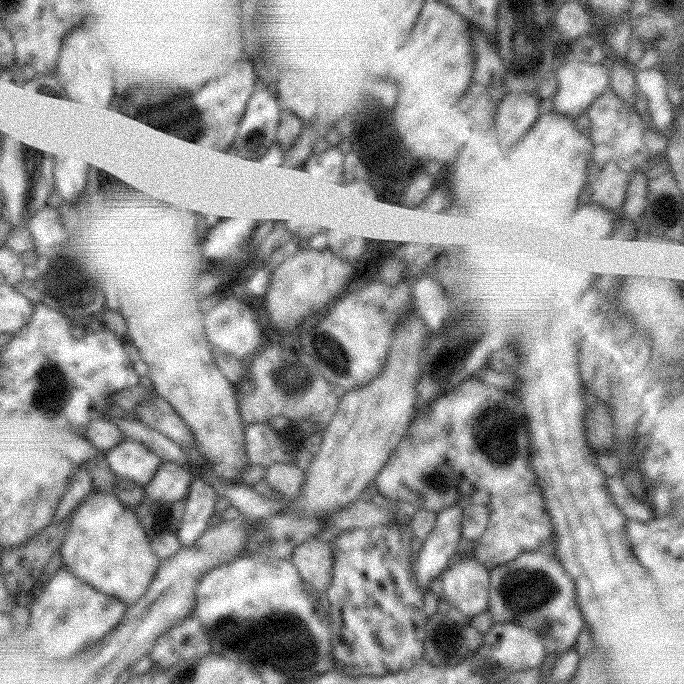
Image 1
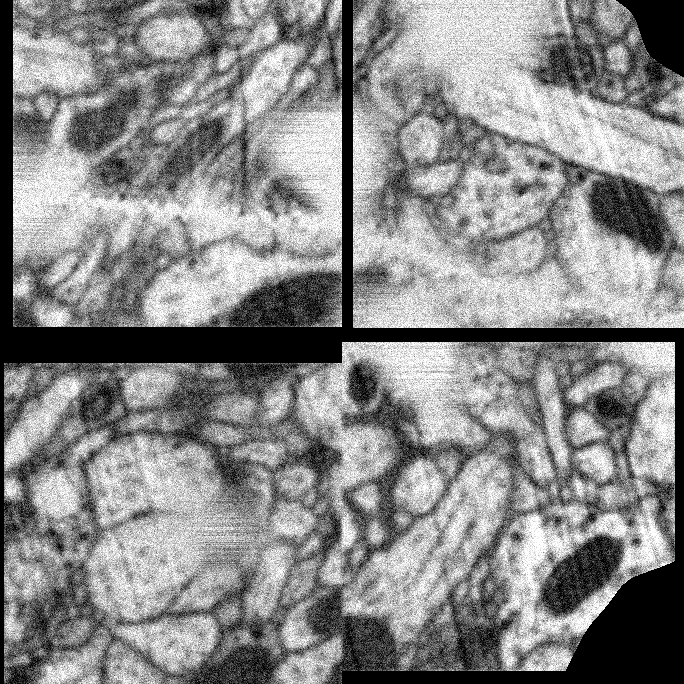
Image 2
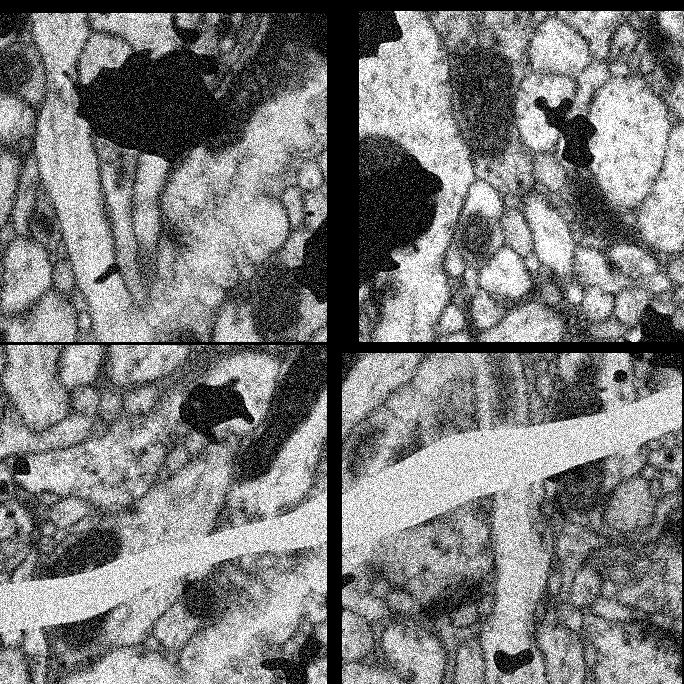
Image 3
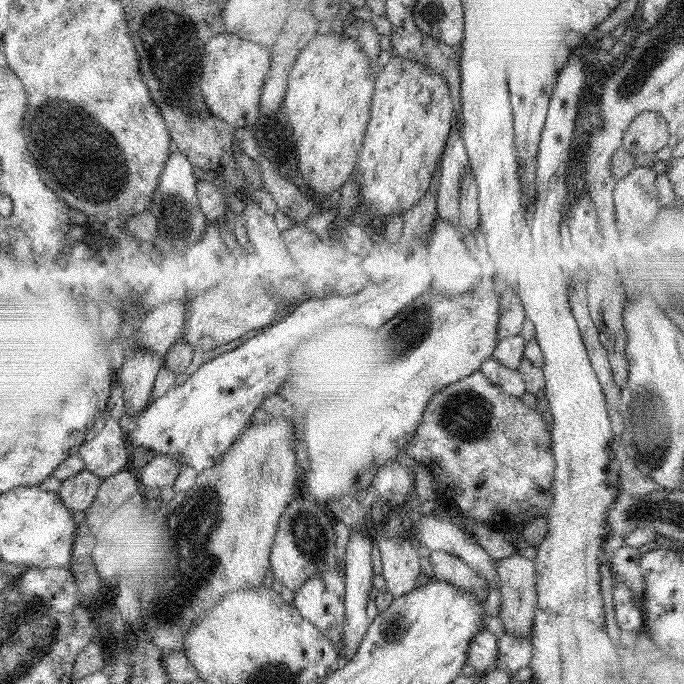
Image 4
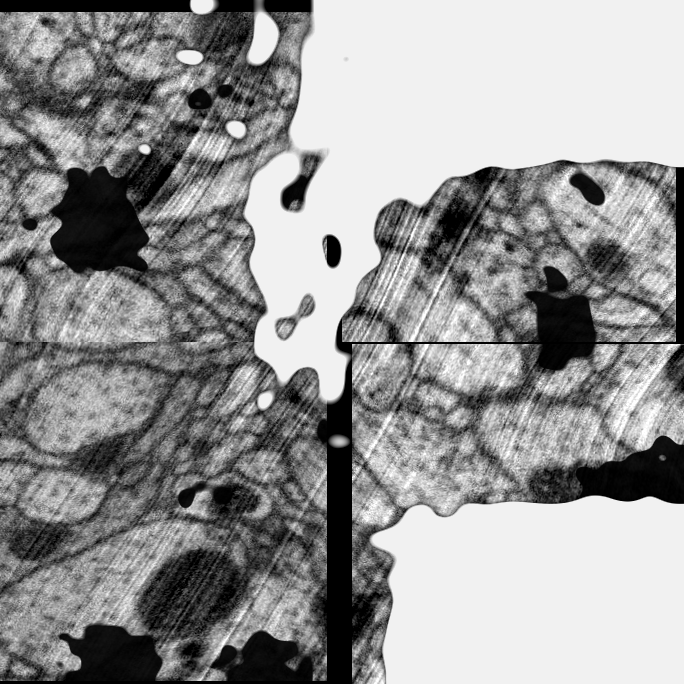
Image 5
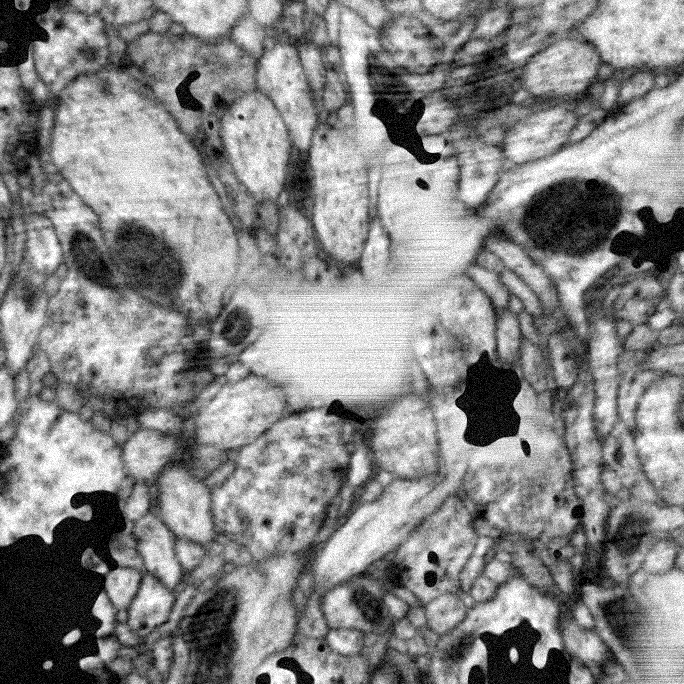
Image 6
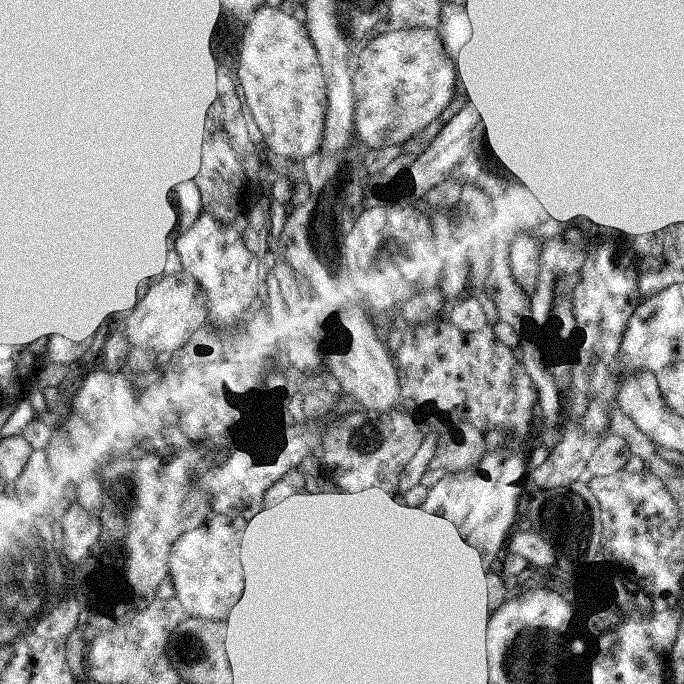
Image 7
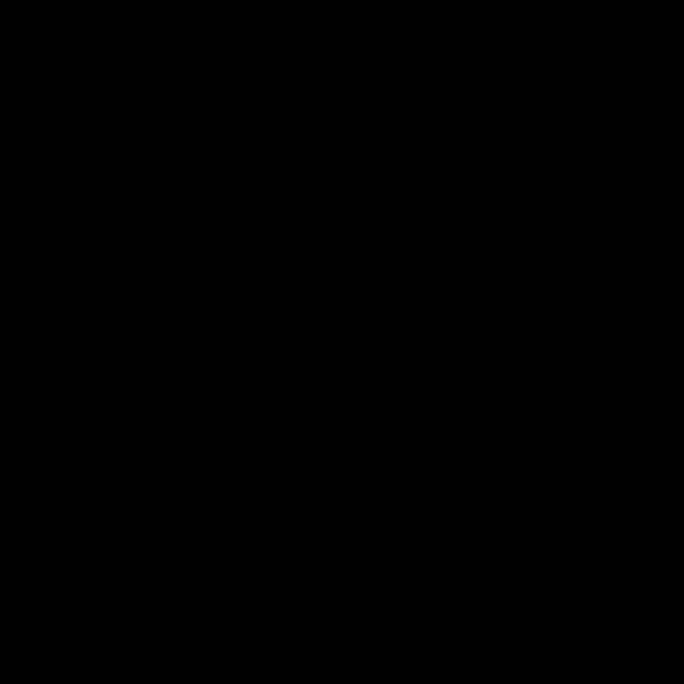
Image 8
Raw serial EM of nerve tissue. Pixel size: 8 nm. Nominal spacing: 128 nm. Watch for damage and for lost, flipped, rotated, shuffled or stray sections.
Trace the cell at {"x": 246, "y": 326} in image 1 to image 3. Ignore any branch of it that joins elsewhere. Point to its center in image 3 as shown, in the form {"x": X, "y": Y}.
{"x": 81, "y": 363}

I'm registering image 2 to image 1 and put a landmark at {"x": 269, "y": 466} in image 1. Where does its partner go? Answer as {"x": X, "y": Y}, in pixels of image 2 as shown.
{"x": 500, "y": 370}

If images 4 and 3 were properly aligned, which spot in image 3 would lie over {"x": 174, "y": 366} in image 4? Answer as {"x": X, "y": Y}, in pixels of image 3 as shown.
{"x": 79, "y": 411}

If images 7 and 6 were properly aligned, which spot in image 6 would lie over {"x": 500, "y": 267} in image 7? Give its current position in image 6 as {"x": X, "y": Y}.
{"x": 546, "y": 353}

